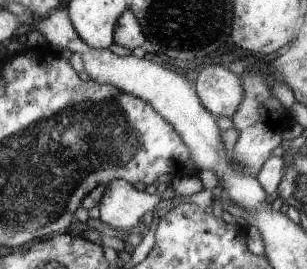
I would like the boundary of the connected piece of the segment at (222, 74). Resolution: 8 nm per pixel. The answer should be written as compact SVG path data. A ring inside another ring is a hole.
M218 64L206 66L198 74L196 92L202 106L215 117L233 118L243 102L244 85L239 75Z

